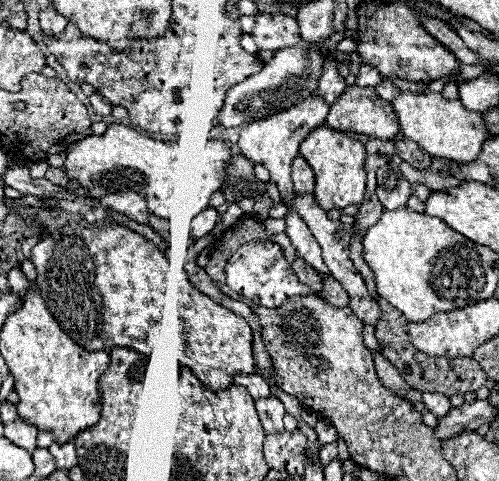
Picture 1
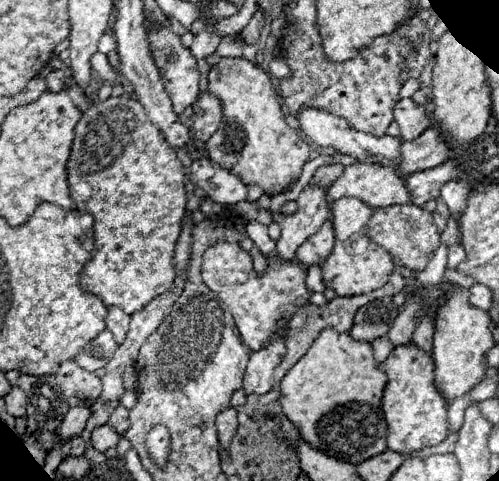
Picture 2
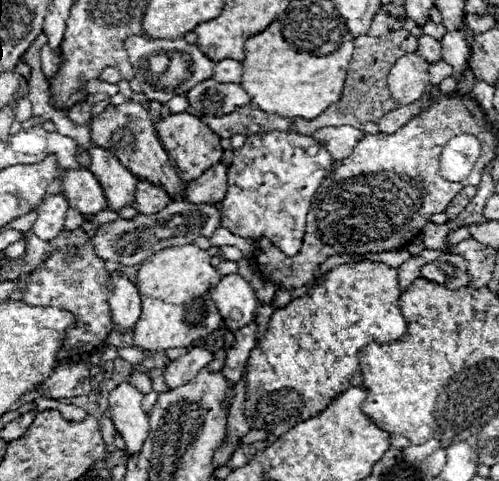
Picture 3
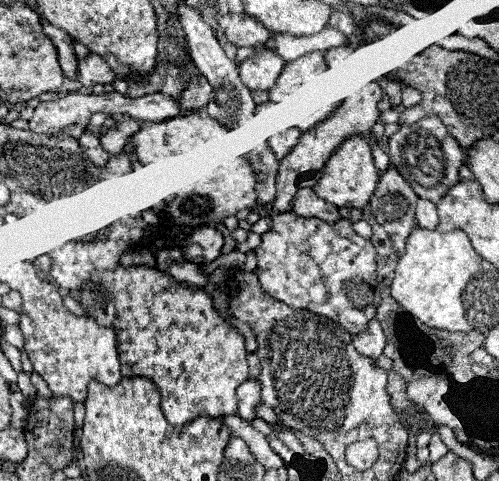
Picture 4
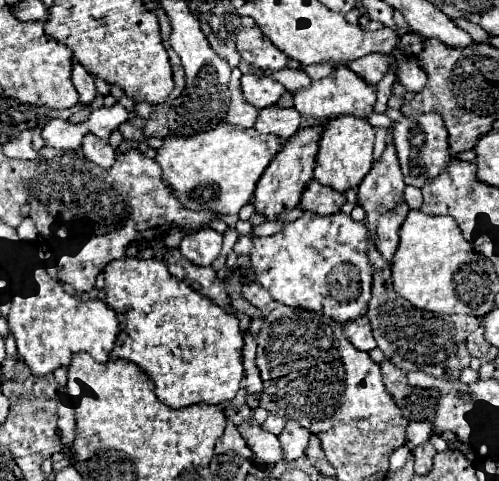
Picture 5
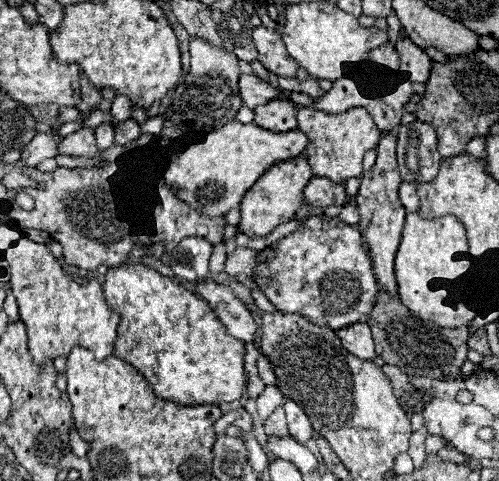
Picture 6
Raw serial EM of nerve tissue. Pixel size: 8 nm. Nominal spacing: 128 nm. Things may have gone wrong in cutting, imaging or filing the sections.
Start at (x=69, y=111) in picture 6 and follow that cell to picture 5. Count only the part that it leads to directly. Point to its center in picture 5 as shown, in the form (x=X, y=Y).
(x=22, y=148)

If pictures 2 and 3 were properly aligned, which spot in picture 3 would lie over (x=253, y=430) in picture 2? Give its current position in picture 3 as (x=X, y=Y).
(x=379, y=102)

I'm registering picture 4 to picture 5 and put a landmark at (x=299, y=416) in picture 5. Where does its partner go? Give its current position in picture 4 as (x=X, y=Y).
(x=313, y=433)

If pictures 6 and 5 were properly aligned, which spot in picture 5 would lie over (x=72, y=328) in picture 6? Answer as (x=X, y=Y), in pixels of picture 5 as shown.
(x=67, y=332)

